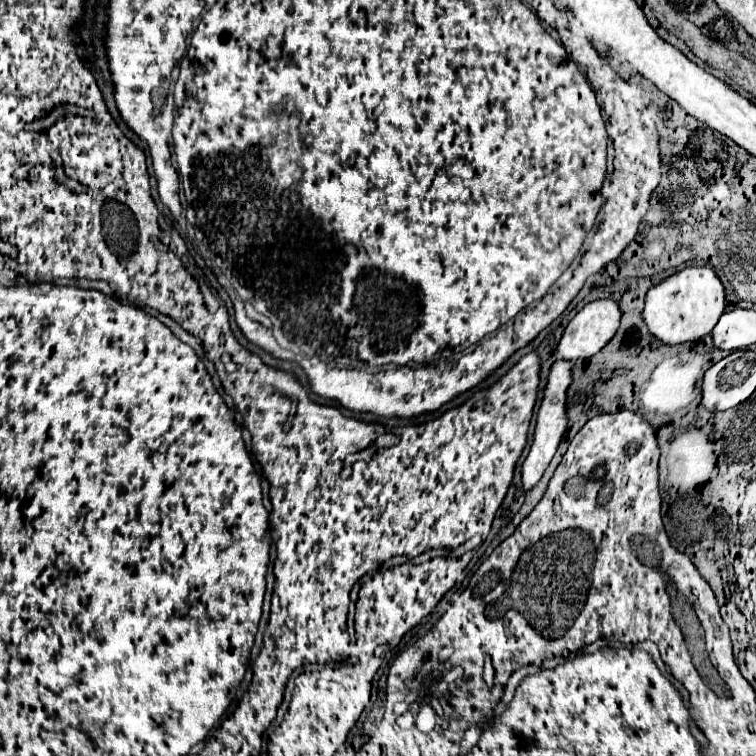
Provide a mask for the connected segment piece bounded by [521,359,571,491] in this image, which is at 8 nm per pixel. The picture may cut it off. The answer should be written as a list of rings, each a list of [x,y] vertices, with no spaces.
[[[555,361],[551,365],[551,371],[549,371],[549,377],[547,377],[547,387],[543,391],[543,401],[541,401],[541,407],[539,407],[539,413],[537,413],[537,425],[535,425],[535,435],[533,435],[533,445],[531,445],[531,451],[527,455],[527,459],[523,461],[523,467],[521,467],[521,479],[523,479],[523,489],[529,491],[533,489],[539,479],[543,477],[549,461],[553,459],[555,451],[557,451],[557,445],[567,429],[567,415],[565,415],[565,391],[571,383],[571,363],[569,361]]]

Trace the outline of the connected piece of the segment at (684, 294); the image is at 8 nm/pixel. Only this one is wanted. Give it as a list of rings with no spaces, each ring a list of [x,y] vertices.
[[[685,267],[683,271],[663,279],[661,283],[649,287],[645,295],[643,307],[643,321],[653,337],[667,345],[697,341],[711,333],[719,317],[725,309],[725,291],[709,267]]]

